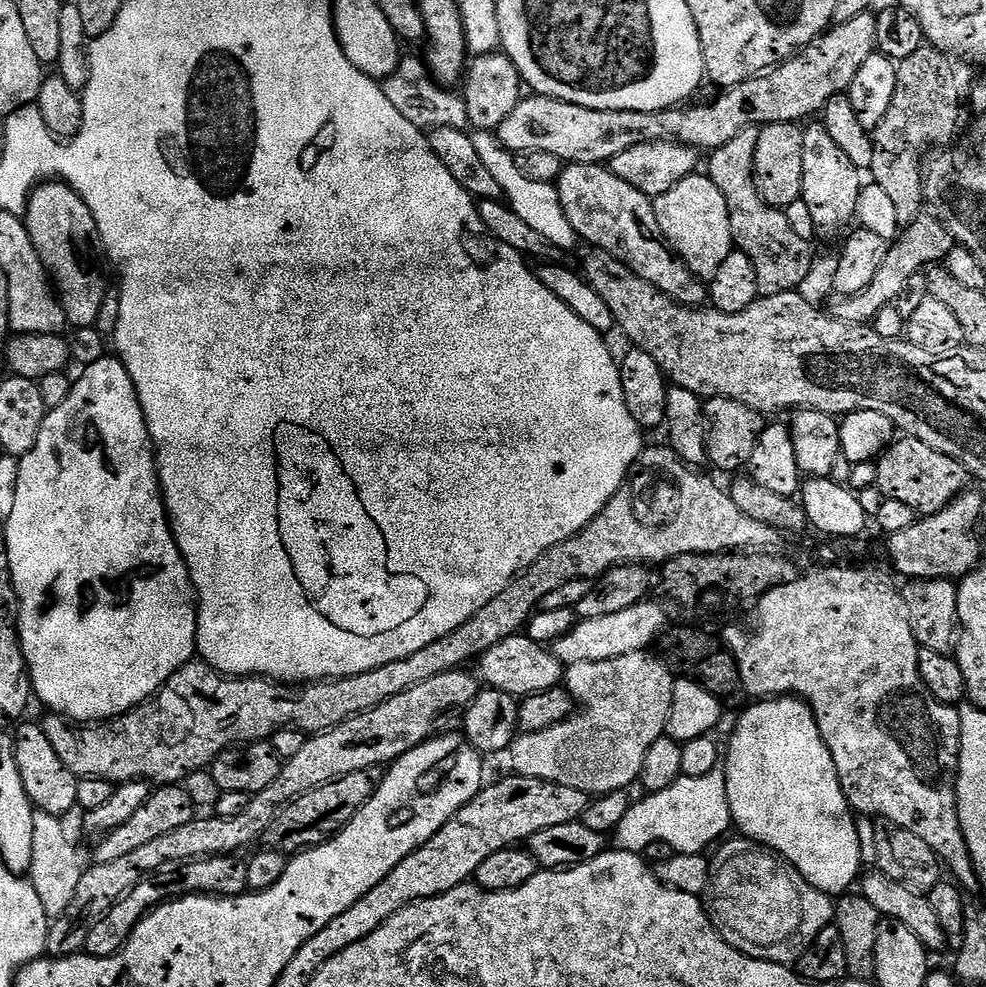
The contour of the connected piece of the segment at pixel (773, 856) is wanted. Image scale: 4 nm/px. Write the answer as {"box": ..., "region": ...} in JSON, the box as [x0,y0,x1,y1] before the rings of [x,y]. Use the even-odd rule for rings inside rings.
{"box":[702,839,833,966],"region":[[[735,839],[729,844],[721,843],[715,849],[716,857],[713,855],[710,860],[710,882],[702,897],[710,922],[716,927],[720,937],[744,956],[785,966],[795,965],[810,946],[810,942],[814,942],[820,931],[833,923],[833,897],[810,886],[810,882],[806,882],[806,878],[798,874],[796,867],[779,854],[755,844],[753,840]]]}

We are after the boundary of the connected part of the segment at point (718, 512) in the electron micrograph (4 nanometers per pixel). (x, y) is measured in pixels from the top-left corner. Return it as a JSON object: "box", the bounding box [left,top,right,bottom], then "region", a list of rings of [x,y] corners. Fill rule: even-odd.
{"box":[42,447,782,786],"region":[[[645,447],[640,453],[640,459],[629,470],[624,487],[616,491],[614,498],[606,502],[606,506],[583,530],[566,538],[566,542],[550,546],[550,550],[543,552],[527,570],[512,579],[502,590],[502,594],[498,594],[498,598],[486,602],[486,606],[482,606],[482,610],[478,610],[474,618],[458,626],[458,630],[446,634],[446,638],[438,638],[438,642],[422,646],[422,650],[410,654],[410,658],[386,662],[386,666],[378,666],[378,670],[370,670],[366,674],[344,676],[340,680],[304,682],[299,686],[277,682],[263,676],[233,678],[196,658],[183,664],[151,700],[111,722],[83,725],[79,722],[70,722],[67,716],[48,714],[48,717],[42,720],[46,738],[50,738],[50,746],[54,746],[58,758],[62,758],[62,766],[66,766],[70,774],[81,780],[109,780],[114,786],[128,784],[131,780],[147,780],[152,786],[180,784],[190,774],[205,771],[228,748],[267,741],[288,725],[307,734],[328,732],[349,720],[351,716],[368,712],[374,706],[394,698],[394,694],[402,694],[410,690],[410,686],[418,686],[418,682],[427,682],[430,678],[438,678],[438,674],[463,669],[471,660],[472,663],[479,661],[480,656],[486,654],[486,650],[498,646],[506,638],[517,635],[539,609],[542,598],[546,598],[550,590],[556,590],[566,582],[595,581],[612,568],[625,564],[660,566],[666,560],[691,552],[775,549],[775,544],[782,540],[781,533],[762,522],[754,522],[754,518],[746,518],[746,514],[742,514],[742,510],[734,506],[731,495],[725,489],[723,492],[710,477],[703,476],[700,470],[685,464],[683,458],[672,447],[663,447]]]}

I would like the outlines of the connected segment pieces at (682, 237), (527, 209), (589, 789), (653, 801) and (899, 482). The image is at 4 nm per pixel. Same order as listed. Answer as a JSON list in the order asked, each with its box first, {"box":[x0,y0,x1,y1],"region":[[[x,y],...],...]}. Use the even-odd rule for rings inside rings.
[{"box":[654,174,734,282],"region":[[[693,174],[655,197],[654,203],[658,226],[672,251],[701,281],[711,282],[722,262],[726,262],[734,250],[730,210],[726,206],[726,198],[722,198],[722,190],[718,190],[706,174]]]},{"box":[471,130,578,250],"region":[[[476,130],[471,133],[471,138],[478,149],[478,155],[482,157],[482,163],[486,165],[486,170],[490,170],[494,182],[498,182],[501,197],[508,207],[514,210],[514,214],[518,214],[518,218],[526,222],[526,226],[531,226],[540,235],[543,243],[552,244],[557,250],[572,248],[578,244],[576,232],[570,226],[560,205],[560,196],[556,193],[555,183],[530,182],[530,178],[526,178],[526,174],[518,170],[515,155],[508,149],[499,147],[497,137],[492,132]]]},{"box":[510,651,674,794],"region":[[[647,651],[635,652],[634,654],[622,654],[618,658],[610,658],[606,662],[578,662],[577,664],[567,665],[566,690],[570,695],[572,695],[573,701],[575,701],[579,707],[573,711],[572,715],[569,716],[567,720],[558,722],[546,730],[526,732],[517,735],[516,739],[512,742],[510,749],[510,757],[512,756],[511,771],[521,776],[529,776],[530,778],[545,780],[551,784],[574,786],[574,790],[582,790],[583,792],[589,794],[607,794],[610,792],[618,792],[627,789],[629,787],[627,784],[635,785],[640,778],[642,761],[646,759],[646,750],[650,750],[650,746],[654,746],[654,742],[658,742],[658,738],[665,735],[668,726],[668,719],[670,718],[670,702],[672,701],[673,683],[674,674],[668,668],[668,665],[660,659],[659,655],[649,654]]]},{"box":[614,765,734,856],"region":[[[721,765],[704,776],[681,776],[672,786],[643,798],[645,800],[637,804],[636,801],[629,803],[622,822],[618,822],[614,839],[619,851],[642,854],[650,842],[668,842],[676,854],[699,856],[707,853],[707,848],[711,849],[721,839],[719,836],[734,824],[734,808],[726,794],[725,772]]]},{"box":[875,438,970,514],"region":[[[911,438],[900,439],[889,444],[884,449],[884,453],[875,461],[875,486],[881,492],[883,499],[903,502],[904,505],[913,508],[917,514],[931,514],[943,510],[952,502],[954,497],[959,496],[961,492],[969,487],[968,480],[970,481],[970,473],[966,466],[962,466],[962,462],[958,462],[938,450],[934,450],[934,446],[926,446],[926,442],[922,442],[921,440]]]}]

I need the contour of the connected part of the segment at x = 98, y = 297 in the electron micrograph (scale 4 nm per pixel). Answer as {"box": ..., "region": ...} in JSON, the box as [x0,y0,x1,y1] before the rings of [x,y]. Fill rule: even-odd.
{"box":[22,178,110,329],"region":[[[52,178],[36,185],[22,219],[28,227],[30,242],[34,242],[34,250],[38,250],[38,258],[42,258],[60,297],[69,325],[73,329],[93,327],[110,287],[110,281],[104,277],[103,264],[106,260],[102,255],[94,214],[90,214],[86,202],[82,202],[69,184]]]}

